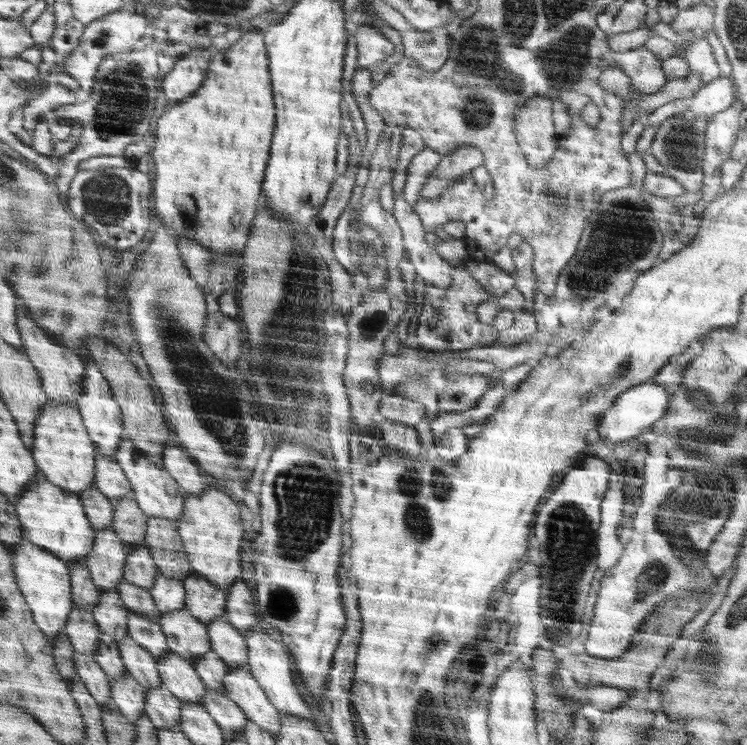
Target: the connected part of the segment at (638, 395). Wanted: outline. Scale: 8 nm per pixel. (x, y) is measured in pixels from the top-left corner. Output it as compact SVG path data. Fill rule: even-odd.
M648 379L646 383L637 385L638 388L630 388L630 392L626 392L626 396L622 396L622 400L618 400L618 404L610 407L610 412L606 412L606 416L602 417L602 424L597 424L597 431L601 440L605 442L624 442L624 438L634 438L636 434L640 434L640 430L652 426L656 420L662 418L662 414L666 412L668 406L668 394L662 386L658 386L653 379Z

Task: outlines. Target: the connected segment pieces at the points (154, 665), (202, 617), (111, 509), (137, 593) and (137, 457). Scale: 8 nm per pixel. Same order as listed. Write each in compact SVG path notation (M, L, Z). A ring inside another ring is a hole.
M131 635L119 641L119 645L127 669L147 689L164 685L159 671L158 660L154 658L153 652L150 652L143 644L134 640Z
M200 575L185 578L186 610L200 622L208 624L212 619L224 618L227 594Z
M93 486L81 494L81 499L84 501L86 512L89 512L96 532L113 526L116 505L107 494L97 486Z
M124 579L118 589L130 612L150 617L153 621L161 624L163 613L158 609L156 599L149 590L130 582L128 579Z
M131 439L122 441L117 452L117 462L124 468L134 487L134 497L150 517L166 517L170 520L180 520L186 510L186 489L167 470L164 464L149 461L146 453L137 447Z

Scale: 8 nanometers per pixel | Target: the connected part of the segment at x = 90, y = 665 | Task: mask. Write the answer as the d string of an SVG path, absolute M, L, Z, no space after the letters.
M76 653L77 674L88 685L90 692L103 705L113 699L111 676L94 655Z

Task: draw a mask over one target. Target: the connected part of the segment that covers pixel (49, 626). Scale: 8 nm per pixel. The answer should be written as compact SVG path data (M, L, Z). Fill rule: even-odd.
M28 535L24 537L23 543L15 548L13 559L18 584L22 592L25 593L29 606L34 611L35 620L53 642L60 631L67 627L73 609L77 607L73 595L71 566L62 560L62 557L34 544Z

